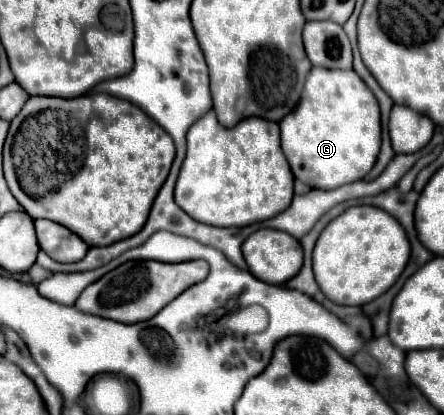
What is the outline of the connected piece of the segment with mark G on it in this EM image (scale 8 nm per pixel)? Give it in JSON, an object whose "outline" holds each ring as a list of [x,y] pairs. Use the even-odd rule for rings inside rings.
{"outline":[[[313,67],[305,81],[305,89],[301,93],[301,101],[297,103],[297,109],[293,109],[289,117],[283,117],[279,127],[281,149],[291,165],[295,179],[313,189],[337,189],[337,185],[347,185],[363,179],[375,165],[381,147],[381,119],[377,99],[355,71]]]}

